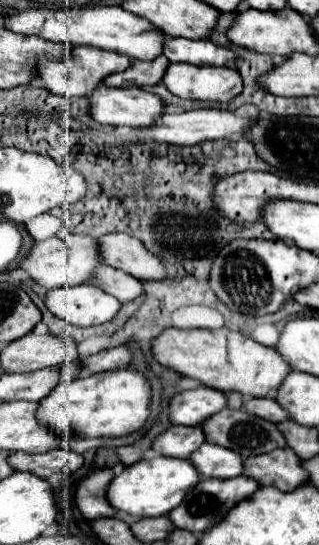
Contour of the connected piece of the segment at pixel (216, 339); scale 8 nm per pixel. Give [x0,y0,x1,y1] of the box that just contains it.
[151,326,291,398]

